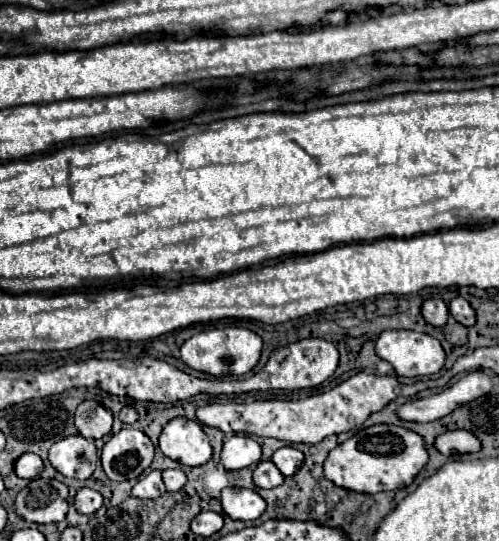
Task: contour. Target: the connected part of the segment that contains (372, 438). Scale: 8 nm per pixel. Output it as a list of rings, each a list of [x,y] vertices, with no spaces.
[[[373,425],[357,431],[353,437],[331,449],[323,465],[323,475],[337,487],[357,493],[393,491],[407,487],[425,467],[427,459],[425,439],[417,433],[395,425]]]

